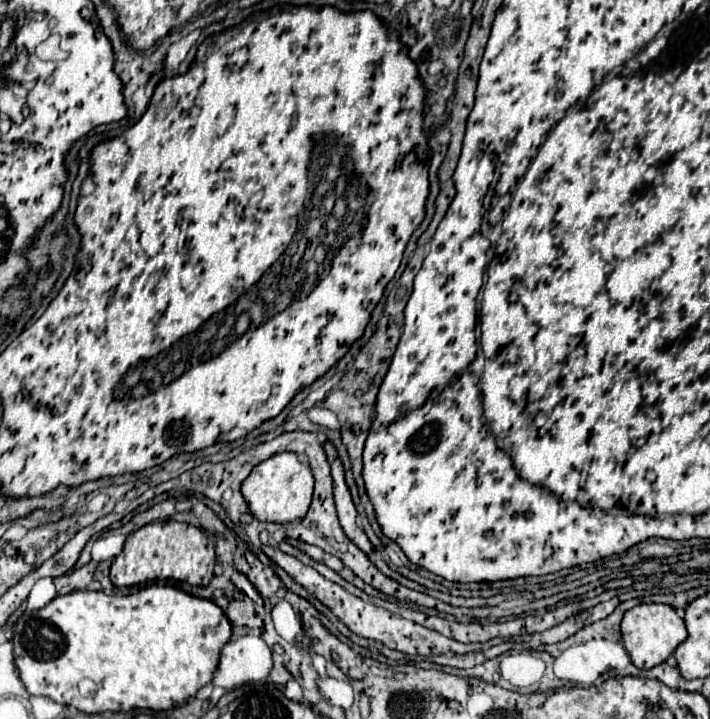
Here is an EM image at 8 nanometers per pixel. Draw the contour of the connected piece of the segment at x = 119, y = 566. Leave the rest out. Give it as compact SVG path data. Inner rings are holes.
M152 522L132 532L124 550L110 568L110 580L114 586L136 586L150 580L182 580L194 586L206 586L214 576L214 538L204 536L198 526L190 526L186 522Z

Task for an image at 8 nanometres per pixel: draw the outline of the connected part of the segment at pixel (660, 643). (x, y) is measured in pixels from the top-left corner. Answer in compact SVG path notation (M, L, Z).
M638 604L624 614L622 620L622 642L630 654L630 660L636 668L654 668L656 664L666 662L666 658L686 640L684 620L676 614L674 608L666 604Z

